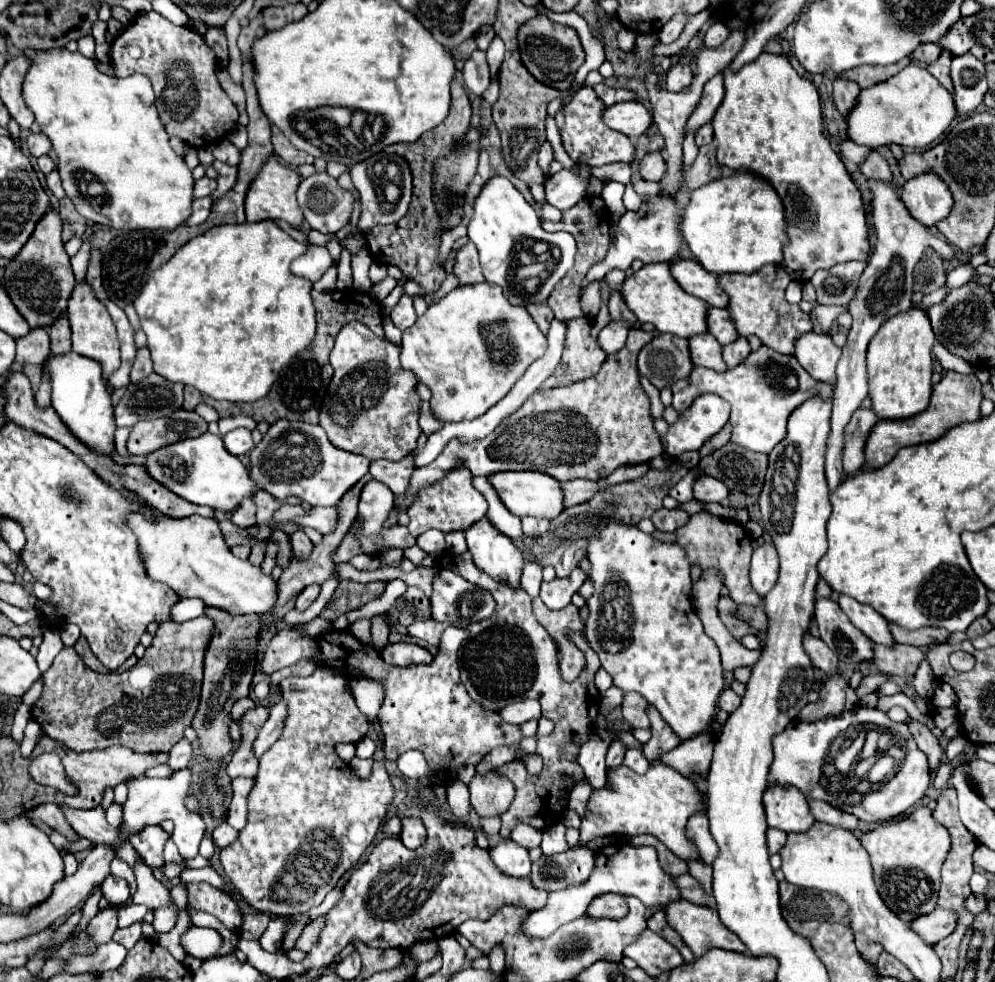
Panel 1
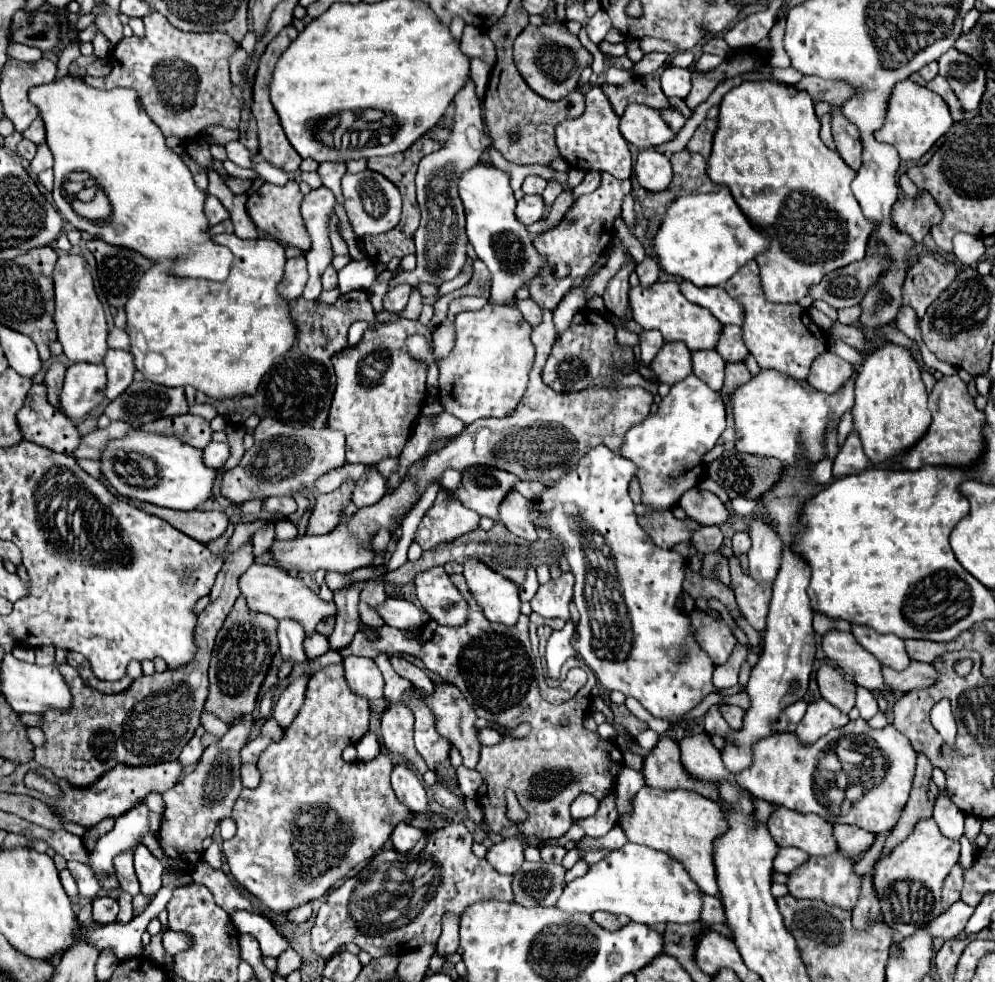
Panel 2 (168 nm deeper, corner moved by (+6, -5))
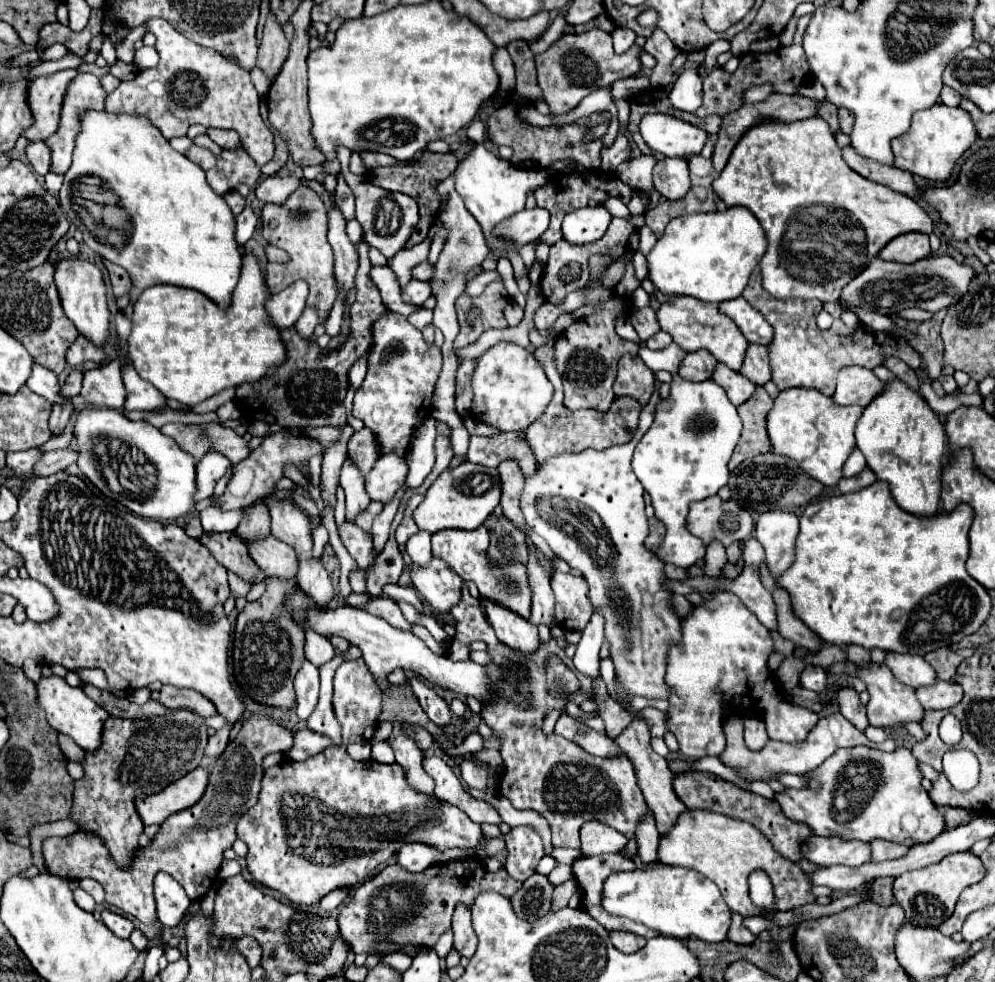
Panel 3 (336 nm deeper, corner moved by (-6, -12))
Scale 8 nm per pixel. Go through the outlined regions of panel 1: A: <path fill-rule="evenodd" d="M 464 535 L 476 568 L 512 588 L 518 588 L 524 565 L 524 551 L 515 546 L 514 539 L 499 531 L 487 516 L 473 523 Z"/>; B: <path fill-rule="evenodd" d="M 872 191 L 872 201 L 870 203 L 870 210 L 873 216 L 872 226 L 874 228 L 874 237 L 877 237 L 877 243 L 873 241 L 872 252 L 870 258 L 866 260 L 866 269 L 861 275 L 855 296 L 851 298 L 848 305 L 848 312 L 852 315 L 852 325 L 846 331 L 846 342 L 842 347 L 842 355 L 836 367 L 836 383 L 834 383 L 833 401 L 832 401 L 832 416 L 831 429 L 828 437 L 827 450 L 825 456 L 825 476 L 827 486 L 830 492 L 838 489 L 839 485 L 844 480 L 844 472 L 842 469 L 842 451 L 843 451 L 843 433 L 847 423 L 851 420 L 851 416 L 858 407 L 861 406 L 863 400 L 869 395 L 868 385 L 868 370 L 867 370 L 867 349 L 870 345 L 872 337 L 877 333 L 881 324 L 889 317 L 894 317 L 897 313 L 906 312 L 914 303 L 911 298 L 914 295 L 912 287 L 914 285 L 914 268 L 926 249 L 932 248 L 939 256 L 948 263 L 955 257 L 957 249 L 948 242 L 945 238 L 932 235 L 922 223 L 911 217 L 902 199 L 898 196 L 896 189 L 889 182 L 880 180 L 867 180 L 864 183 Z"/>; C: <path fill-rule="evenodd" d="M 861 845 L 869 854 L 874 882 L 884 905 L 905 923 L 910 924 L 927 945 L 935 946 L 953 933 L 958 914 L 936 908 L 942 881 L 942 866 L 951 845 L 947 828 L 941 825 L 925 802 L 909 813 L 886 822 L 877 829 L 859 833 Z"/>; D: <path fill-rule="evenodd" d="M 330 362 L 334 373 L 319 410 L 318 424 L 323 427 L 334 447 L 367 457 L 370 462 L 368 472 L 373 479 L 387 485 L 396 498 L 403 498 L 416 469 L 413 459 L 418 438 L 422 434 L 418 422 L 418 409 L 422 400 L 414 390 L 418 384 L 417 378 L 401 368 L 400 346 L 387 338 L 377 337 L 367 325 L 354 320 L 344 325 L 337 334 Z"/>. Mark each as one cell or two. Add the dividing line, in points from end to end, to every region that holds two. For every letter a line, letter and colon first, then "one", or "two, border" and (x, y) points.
A: one
B: one
C: two, border (936, 908), (928, 913), (916, 916), (910, 923)
D: two, border (414, 451), (409, 452), (398, 460), (375, 459), (370, 462)

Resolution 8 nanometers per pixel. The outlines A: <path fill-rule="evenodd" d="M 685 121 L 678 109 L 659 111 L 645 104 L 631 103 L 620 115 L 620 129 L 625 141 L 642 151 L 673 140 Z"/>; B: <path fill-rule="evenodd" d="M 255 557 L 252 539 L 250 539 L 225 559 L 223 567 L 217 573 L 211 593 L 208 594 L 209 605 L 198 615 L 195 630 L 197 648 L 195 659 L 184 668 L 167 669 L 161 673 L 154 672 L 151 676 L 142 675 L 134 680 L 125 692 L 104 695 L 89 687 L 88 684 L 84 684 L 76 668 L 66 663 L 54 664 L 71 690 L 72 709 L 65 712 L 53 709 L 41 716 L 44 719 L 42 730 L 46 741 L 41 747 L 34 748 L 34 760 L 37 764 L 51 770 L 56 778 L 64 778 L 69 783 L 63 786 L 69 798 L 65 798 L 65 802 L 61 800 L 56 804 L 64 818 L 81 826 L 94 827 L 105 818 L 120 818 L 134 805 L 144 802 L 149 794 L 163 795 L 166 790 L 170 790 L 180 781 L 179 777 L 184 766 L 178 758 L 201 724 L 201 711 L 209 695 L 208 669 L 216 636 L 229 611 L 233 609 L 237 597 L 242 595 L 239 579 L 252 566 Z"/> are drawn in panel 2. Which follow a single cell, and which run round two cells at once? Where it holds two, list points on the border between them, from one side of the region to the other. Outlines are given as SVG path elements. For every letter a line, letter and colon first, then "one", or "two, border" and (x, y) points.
A: two, border (660, 111), (664, 121), (676, 132)
B: two, border (178, 759), (162, 761), (151, 765), (116, 764), (90, 785), (76, 787), (68, 784)

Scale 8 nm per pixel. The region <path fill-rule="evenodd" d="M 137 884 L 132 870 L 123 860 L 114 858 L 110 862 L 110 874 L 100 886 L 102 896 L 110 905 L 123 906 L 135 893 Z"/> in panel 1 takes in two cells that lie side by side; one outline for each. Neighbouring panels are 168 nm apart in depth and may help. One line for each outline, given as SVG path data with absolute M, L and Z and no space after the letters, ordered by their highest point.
M114 858L110 862L110 874L113 874L114 877L122 877L124 881L127 881L127 884L130 886L130 896L135 893L137 884L134 870L127 863L124 863L123 860L118 858Z
M113 874L105 877L100 890L103 892L102 896L114 906L123 906L130 897L130 886L127 881L124 881L122 877L114 877Z

